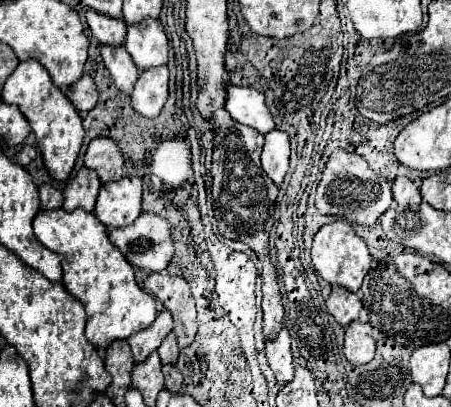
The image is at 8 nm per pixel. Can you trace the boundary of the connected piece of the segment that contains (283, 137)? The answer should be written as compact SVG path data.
M273 129L265 135L261 149L261 167L275 185L283 183L283 177L289 169L289 135L285 131Z

